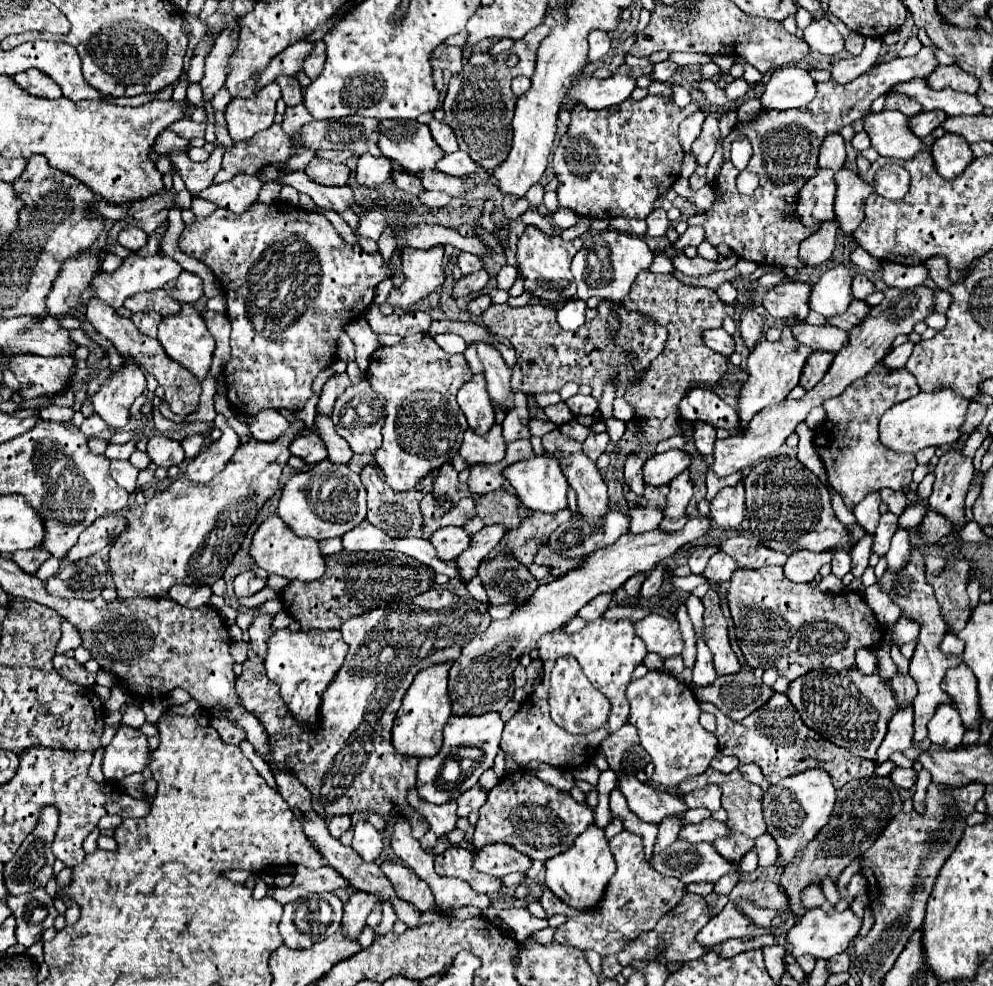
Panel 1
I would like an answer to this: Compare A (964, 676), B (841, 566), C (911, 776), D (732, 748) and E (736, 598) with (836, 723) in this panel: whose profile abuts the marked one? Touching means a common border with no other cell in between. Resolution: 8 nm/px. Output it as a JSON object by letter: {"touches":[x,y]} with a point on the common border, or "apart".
{"A":"apart","B":"apart","C":"apart","D":{"touches":[821,734]},"E":{"touches":[824,670]}}

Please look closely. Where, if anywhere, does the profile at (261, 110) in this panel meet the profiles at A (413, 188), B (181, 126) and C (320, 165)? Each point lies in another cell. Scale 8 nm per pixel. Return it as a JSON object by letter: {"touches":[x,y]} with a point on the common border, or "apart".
{"A":"apart","B":"apart","C":"apart"}

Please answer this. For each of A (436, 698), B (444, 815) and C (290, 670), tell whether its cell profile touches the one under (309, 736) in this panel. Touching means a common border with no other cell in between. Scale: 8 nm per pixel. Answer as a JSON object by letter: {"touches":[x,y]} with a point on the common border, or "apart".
{"A":{"touches":[400,706]},"B":{"touches":[420,815]},"C":{"touches":[321,693]}}

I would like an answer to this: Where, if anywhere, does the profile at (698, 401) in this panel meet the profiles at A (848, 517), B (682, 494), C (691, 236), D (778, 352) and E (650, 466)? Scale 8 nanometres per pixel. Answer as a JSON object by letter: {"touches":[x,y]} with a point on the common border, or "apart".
{"A":"apart","B":"apart","C":"apart","D":{"touches":[737,420]},"E":"apart"}

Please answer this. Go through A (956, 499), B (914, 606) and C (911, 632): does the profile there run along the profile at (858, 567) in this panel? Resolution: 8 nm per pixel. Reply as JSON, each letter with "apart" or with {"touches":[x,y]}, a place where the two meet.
{"A":"apart","B":"apart","C":"apart"}

